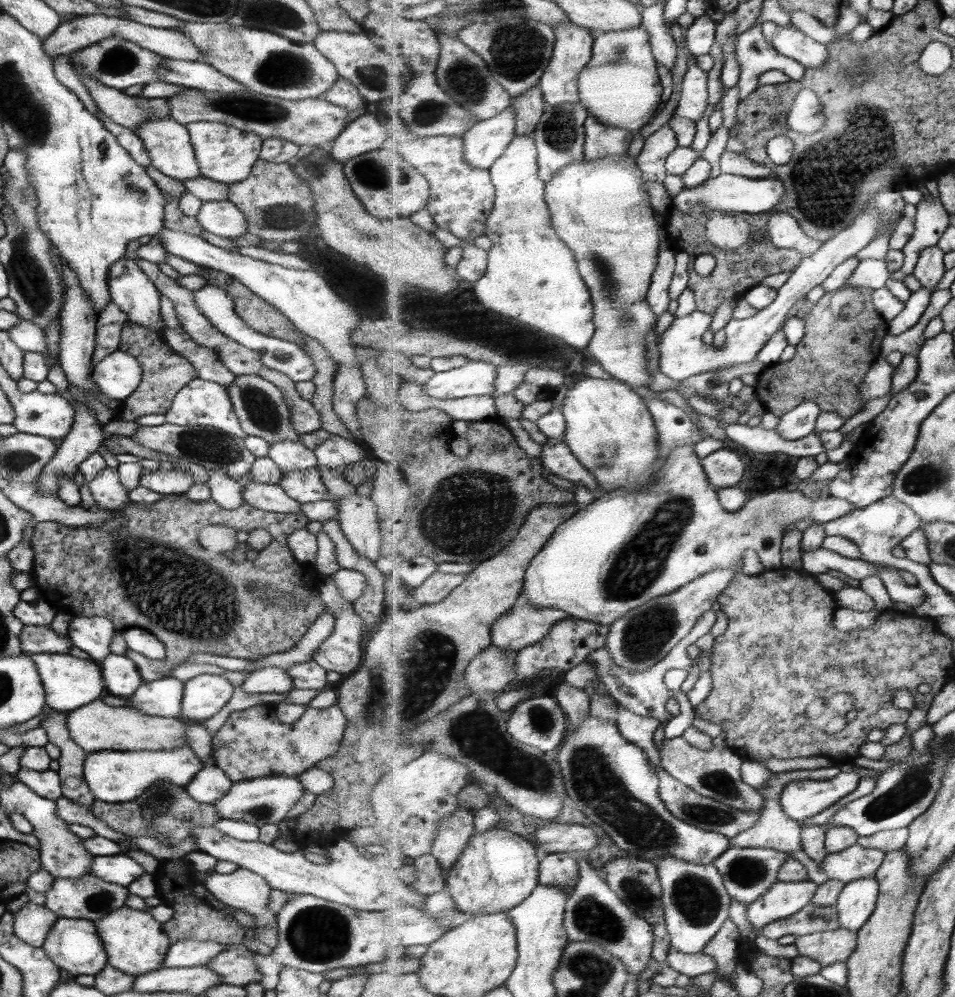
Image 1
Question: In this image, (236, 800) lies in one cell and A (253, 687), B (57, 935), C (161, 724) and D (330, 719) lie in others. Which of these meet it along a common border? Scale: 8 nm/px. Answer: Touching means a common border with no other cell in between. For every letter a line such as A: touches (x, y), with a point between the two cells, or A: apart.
A: apart
B: apart
C: apart
D: touches (264, 776)

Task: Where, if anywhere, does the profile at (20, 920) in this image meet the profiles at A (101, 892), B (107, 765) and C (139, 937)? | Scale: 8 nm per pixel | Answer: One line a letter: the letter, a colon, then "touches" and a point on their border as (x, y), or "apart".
A: touches (49, 910)
B: apart
C: apart

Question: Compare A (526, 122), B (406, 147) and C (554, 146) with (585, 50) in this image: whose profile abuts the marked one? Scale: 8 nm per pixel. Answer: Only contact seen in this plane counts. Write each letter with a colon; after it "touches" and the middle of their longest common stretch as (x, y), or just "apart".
A: touches (542, 94)
B: apart
C: touches (562, 104)

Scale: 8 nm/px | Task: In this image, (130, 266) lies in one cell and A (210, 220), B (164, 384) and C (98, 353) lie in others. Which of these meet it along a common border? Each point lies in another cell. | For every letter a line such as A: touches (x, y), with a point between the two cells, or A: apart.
A: apart
B: touches (144, 327)
C: touches (120, 309)

